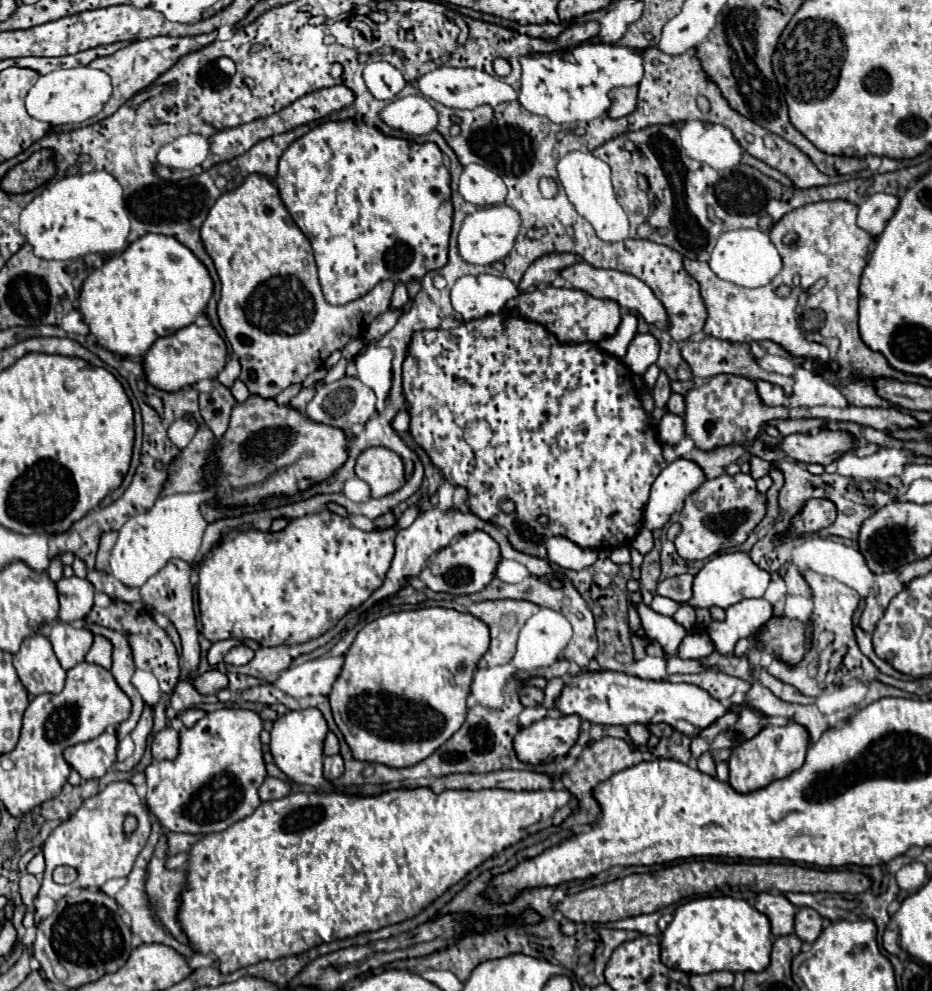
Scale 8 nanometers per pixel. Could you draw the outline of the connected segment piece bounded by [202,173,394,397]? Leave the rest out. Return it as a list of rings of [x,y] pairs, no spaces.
[[[252,173],[244,179],[240,187],[224,193],[210,209],[202,225],[202,241],[208,255],[214,259],[220,283],[222,297],[218,301],[218,317],[226,331],[226,337],[232,345],[232,351],[238,355],[242,373],[240,381],[246,383],[252,395],[276,397],[292,383],[302,383],[312,371],[316,371],[324,361],[336,351],[342,349],[352,339],[360,337],[372,319],[388,311],[390,297],[394,291],[392,281],[380,281],[364,297],[350,301],[348,305],[330,305],[320,289],[314,253],[306,235],[292,221],[286,211],[276,185],[262,173]]]

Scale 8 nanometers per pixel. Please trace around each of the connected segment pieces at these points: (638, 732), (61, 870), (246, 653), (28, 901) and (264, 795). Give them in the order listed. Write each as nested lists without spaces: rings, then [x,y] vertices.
[[[640,723],[630,725],[630,727],[628,727],[628,735],[632,737],[634,745],[646,745],[646,743],[648,743],[648,737],[650,737],[648,727],[646,727],[646,725],[640,725]]]
[[[67,866],[57,867],[53,872],[53,880],[58,884],[72,883],[77,876],[78,872],[74,868]]]
[[[238,645],[238,647],[232,647],[228,651],[228,655],[224,657],[224,663],[228,663],[228,665],[246,665],[252,657],[254,657],[254,651],[250,647]]]
[[[22,873],[22,877],[20,877],[20,895],[22,895],[22,901],[28,909],[32,909],[34,899],[38,895],[38,889],[40,889],[40,879],[36,875]]]
[[[266,777],[266,781],[260,787],[260,799],[262,801],[280,799],[280,797],[286,797],[288,793],[292,793],[292,783],[276,779],[276,777]]]

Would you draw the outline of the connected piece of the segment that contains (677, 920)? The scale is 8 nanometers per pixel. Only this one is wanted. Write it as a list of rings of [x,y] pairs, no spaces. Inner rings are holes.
[[[700,897],[678,905],[672,921],[662,931],[660,941],[660,957],[664,965],[670,969],[684,971],[688,975],[702,975],[712,971],[740,971],[740,973],[764,971],[770,961],[770,949],[772,949],[772,933],[768,917],[750,907],[744,899],[734,897]]]

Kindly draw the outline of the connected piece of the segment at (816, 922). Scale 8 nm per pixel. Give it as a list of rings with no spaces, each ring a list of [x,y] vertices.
[[[800,907],[794,919],[794,933],[802,939],[802,941],[816,941],[816,937],[822,933],[824,927],[824,919],[820,917],[818,911],[810,909],[810,907]]]

